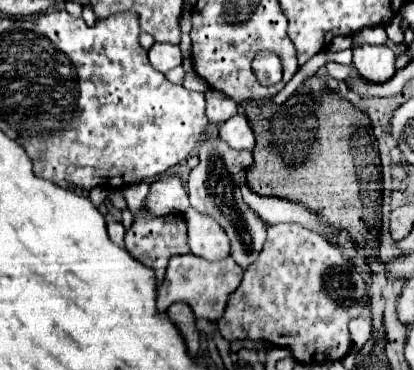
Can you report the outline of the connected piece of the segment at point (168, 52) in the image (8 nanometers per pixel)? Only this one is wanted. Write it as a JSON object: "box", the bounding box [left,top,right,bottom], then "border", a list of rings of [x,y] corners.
{"box":[148,43,182,73],"border":[[[154,43],[152,49],[148,51],[150,63],[152,67],[156,67],[156,71],[160,73],[168,73],[170,69],[182,65],[182,51],[178,45],[170,45],[170,43]]]}

